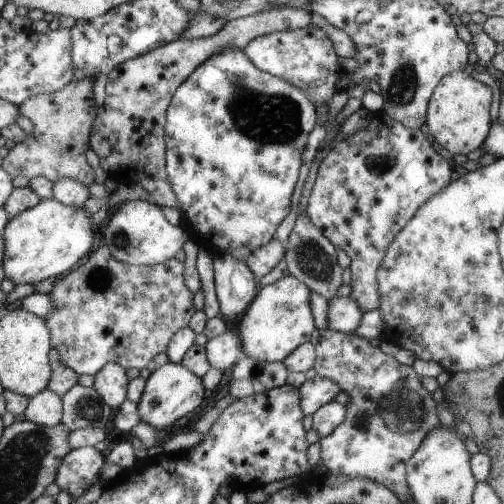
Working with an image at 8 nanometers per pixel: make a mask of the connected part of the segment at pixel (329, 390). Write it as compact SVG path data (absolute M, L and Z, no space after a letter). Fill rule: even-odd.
M315 375L312 379L306 379L298 389L300 395L300 408L304 416L313 415L320 406L334 400L340 392L340 386L328 378Z

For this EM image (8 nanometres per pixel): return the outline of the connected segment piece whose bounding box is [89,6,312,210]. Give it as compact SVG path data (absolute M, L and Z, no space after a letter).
M284 6L238 17L227 21L210 38L176 39L112 69L106 80L104 104L97 110L89 136L89 146L98 155L104 172L116 178L118 184L128 178L141 184L152 195L156 205L180 210L180 202L168 182L164 138L167 110L174 92L212 54L220 54L228 48L243 50L257 36L312 25L310 13L308 9Z

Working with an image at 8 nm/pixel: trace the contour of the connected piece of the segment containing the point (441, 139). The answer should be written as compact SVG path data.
M454 71L446 74L432 93L427 121L429 132L434 136L436 145L447 155L477 155L482 142L488 136L490 121L491 88L468 75L466 71Z

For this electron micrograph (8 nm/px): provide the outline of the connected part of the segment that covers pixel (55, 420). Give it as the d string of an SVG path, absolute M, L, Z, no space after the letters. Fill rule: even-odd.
M46 387L29 399L24 413L28 421L52 428L60 424L63 417L62 397Z

